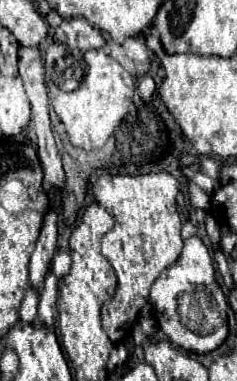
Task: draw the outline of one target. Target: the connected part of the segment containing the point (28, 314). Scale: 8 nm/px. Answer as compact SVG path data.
M29 290L29 292L25 294L25 298L23 298L23 302L21 302L21 310L19 310L23 322L33 322L33 320L37 318L37 302L39 302L39 298L35 296L35 292Z

